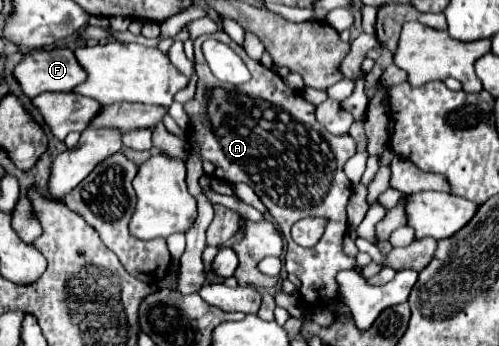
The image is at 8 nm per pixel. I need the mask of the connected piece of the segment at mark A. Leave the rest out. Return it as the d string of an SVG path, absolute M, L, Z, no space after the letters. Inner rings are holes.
M224 31L200 35L194 39L198 89L196 97L186 103L186 113L194 117L204 173L226 183L246 183L268 207L276 225L286 239L286 271L302 283L300 295L306 307L328 305L338 297L334 275L342 269L360 271L354 257L342 253L342 239L348 231L346 203L350 197L350 181L344 175L344 163L356 153L356 141L350 135L332 135L316 121L316 109L300 91L290 89L276 71L250 59ZM214 37L230 45L246 63L252 79L238 87L226 87L218 81L202 55L204 39ZM304 217L330 219L316 247L306 249L292 241L290 227Z

